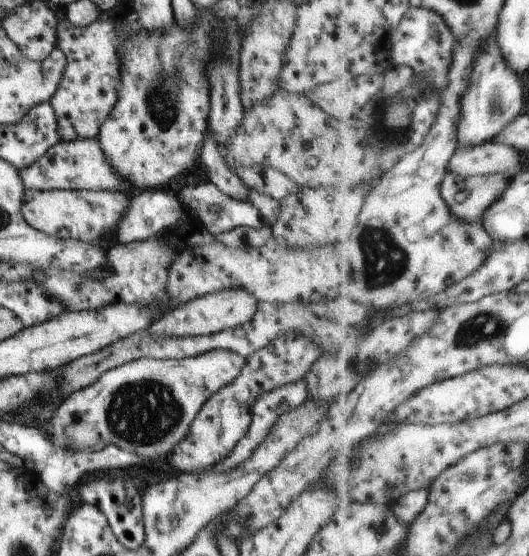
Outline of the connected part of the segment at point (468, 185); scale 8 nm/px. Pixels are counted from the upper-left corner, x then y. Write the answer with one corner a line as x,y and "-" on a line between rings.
501,173
485,176
468,176
463,179
455,175
446,175
441,185
441,197
445,199
451,213
469,225
483,223
487,209
499,203
505,193
511,177

